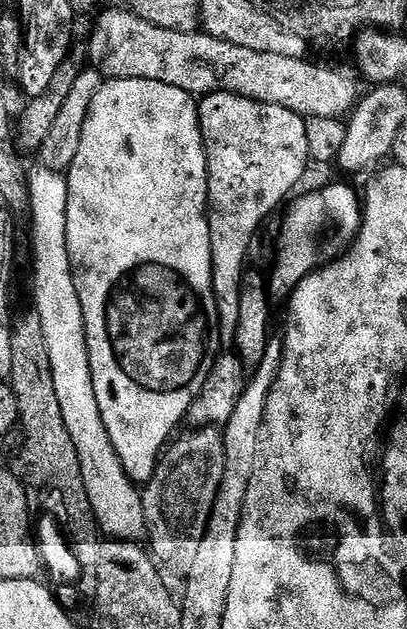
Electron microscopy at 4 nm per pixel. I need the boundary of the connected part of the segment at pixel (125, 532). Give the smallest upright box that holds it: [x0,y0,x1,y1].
[27,167,141,539]

